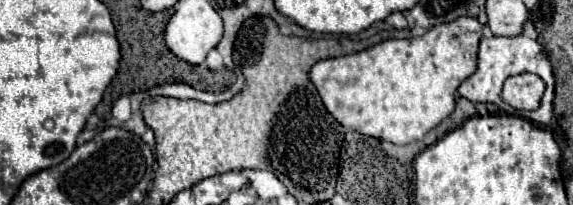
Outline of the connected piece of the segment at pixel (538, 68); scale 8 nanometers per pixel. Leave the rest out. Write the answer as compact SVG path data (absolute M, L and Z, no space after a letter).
M489 36L489 38L481 38L477 72L473 72L465 82L461 82L461 86L457 88L457 92L459 92L463 98L471 100L471 102L491 102L491 104L499 106L501 110L505 110L507 114L513 114L513 108L507 106L507 104L501 100L501 88L503 88L503 82L505 82L509 76L525 74L525 72L539 74L539 78L543 78L543 82L545 82L545 86L547 86L539 108L535 111L531 111L528 114L528 118L538 124L549 124L549 120L551 120L551 110L553 110L553 108L551 108L551 102L553 102L555 80L553 80L553 72L551 72L551 64L549 64L547 52L545 52L545 48L543 48L537 40L531 40L531 38L525 38L525 36Z

